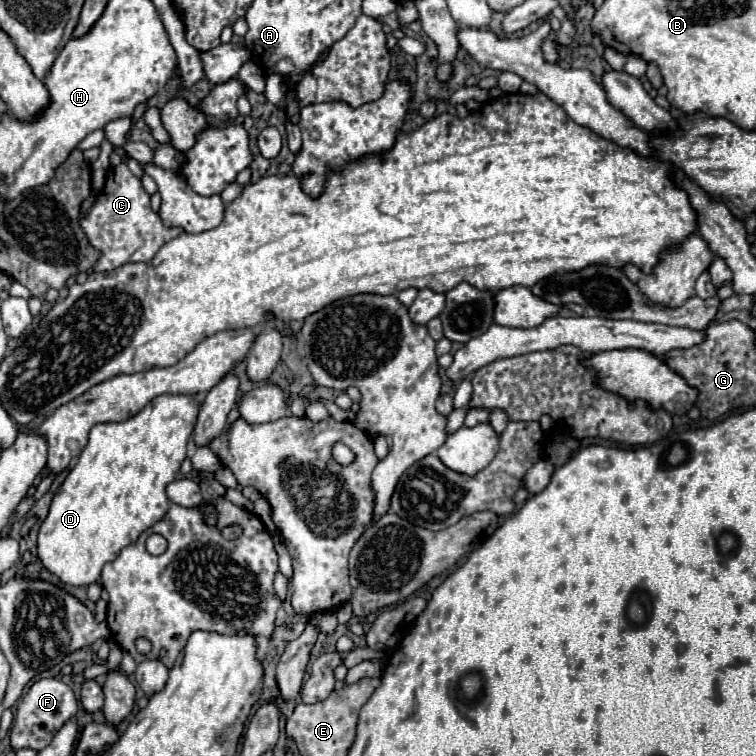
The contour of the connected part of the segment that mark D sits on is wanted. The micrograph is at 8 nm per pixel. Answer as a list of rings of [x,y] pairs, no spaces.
[[[162,394],[154,398],[142,412],[124,422],[96,424],[90,430],[90,440],[82,450],[78,464],[56,492],[50,504],[46,522],[38,532],[38,558],[64,584],[88,586],[100,578],[102,566],[112,562],[124,546],[136,542],[138,536],[158,522],[170,508],[166,486],[176,478],[182,460],[186,458],[186,444],[196,426],[200,402],[192,394]]]

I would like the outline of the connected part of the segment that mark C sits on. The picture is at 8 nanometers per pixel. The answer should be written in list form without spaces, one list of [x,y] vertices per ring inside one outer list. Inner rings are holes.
[[[126,162],[108,170],[106,186],[96,196],[92,208],[80,214],[80,226],[88,236],[88,242],[102,252],[96,264],[98,272],[110,272],[128,262],[150,262],[162,244],[176,238],[182,230],[170,230],[162,226],[162,220],[150,208],[150,196],[142,188],[140,178],[136,178]]]

